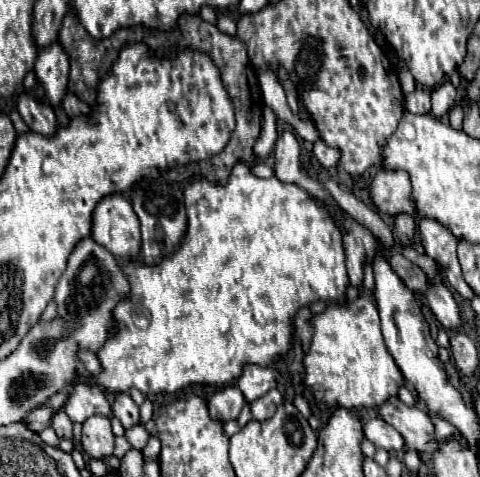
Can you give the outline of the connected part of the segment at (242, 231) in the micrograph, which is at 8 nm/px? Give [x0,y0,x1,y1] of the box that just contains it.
[25,163,349,433]

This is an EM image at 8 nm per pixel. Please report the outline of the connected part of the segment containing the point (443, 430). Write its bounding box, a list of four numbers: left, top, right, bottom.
[433,417,459,441]

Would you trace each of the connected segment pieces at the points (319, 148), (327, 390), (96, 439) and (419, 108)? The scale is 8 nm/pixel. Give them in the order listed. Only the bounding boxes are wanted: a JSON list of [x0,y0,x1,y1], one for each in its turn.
[[313,141,339,169],[303,295,403,411],[83,415,115,459],[405,87,431,115]]

